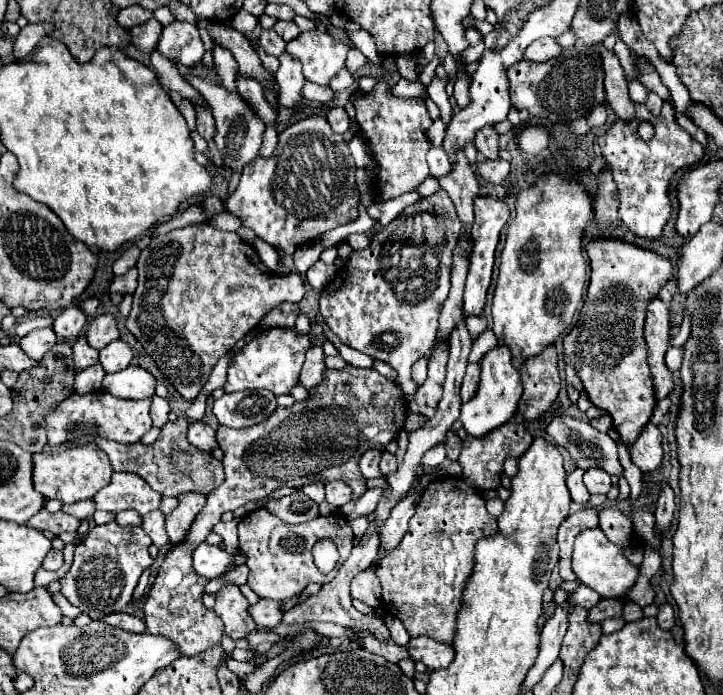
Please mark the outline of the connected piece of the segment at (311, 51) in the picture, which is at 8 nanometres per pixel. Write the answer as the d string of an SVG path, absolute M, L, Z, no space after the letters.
M312 29L286 43L286 53L302 61L306 81L328 85L332 77L344 67L348 47L328 33Z

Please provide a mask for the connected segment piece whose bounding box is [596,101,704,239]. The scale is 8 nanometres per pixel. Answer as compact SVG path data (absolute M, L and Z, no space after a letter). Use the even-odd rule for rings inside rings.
M670 101L664 103L660 115L650 115L650 111L642 103L634 103L636 115L634 119L620 119L616 117L614 123L606 129L604 135L600 135L596 141L600 145L600 153L612 167L614 181L618 185L618 199L620 199L620 219L630 227L630 231L638 237L656 239L662 235L662 227L670 219L672 213L672 201L670 201L670 189L672 189L672 177L678 171L686 171L688 167L700 163L704 157L704 147L678 125L674 105ZM642 119L648 119L654 123L654 137L650 143L644 143L636 135L636 127Z

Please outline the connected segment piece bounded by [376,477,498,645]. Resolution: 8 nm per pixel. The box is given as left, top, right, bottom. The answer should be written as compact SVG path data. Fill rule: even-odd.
M462 477L434 479L410 519L410 529L390 555L376 567L382 583L384 609L400 619L412 637L428 635L452 645L456 619L464 607L462 593L474 571L474 549L480 539L498 533L498 523L488 515L484 499Z

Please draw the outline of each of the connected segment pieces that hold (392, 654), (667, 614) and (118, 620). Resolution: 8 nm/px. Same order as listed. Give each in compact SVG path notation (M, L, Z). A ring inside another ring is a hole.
M362 631L356 633L356 635L360 637L360 643L362 643L364 649L372 651L374 655L380 655L380 657L388 659L390 663L396 663L396 665L398 665L402 659L410 659L408 649L402 647L402 645L396 645L392 639L388 639L388 641L378 641L378 639L374 639L372 635L362 633Z
M664 603L658 607L658 625L660 629L672 629L676 619L674 619L674 611L672 611L672 605L670 603Z
M114 613L114 615L106 615L104 619L108 625L118 627L118 629L126 629L130 633L144 633L146 631L146 623L134 615L128 613Z

